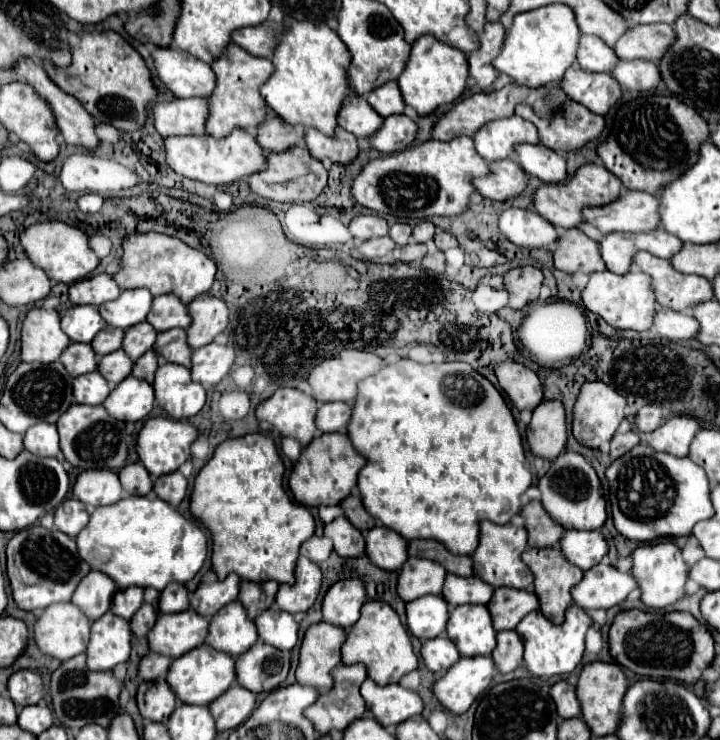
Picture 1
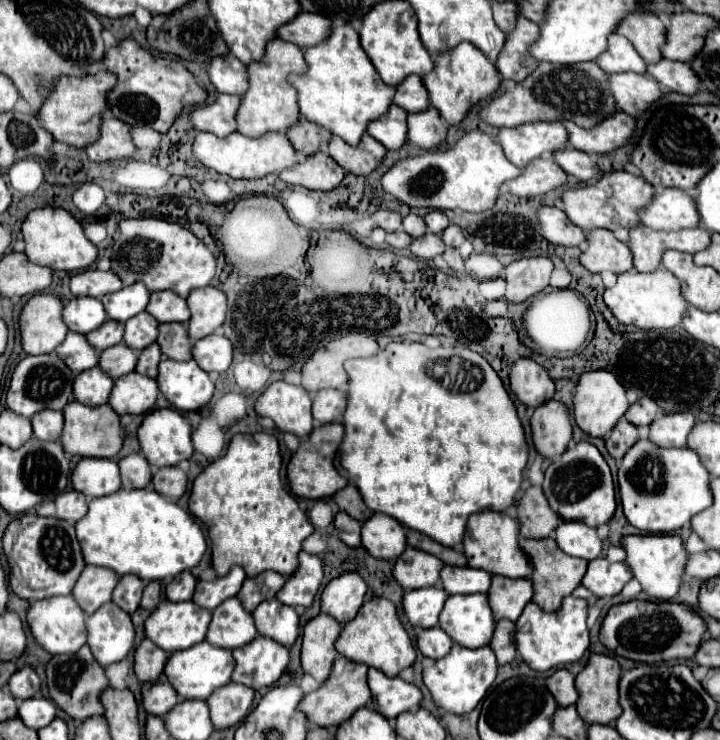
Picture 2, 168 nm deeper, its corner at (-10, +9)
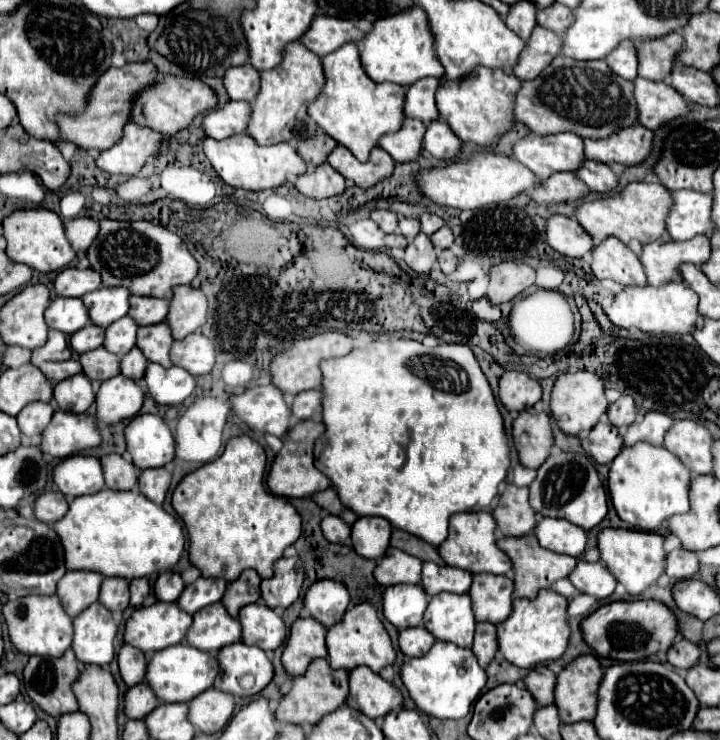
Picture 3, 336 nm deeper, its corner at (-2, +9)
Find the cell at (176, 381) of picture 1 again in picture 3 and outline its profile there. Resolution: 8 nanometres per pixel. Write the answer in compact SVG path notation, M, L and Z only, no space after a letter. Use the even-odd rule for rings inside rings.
M150 364L144 378L148 382L150 396L162 406L176 406L184 402L196 388L192 374L178 366L162 368L160 364Z

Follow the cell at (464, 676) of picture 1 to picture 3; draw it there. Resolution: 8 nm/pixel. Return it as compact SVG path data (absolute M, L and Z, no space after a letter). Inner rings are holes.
M440 640L434 642L426 656L408 658L400 670L400 678L416 708L422 710L426 716L442 720L464 718L486 684L486 672L478 666L476 656L472 656L472 650Z

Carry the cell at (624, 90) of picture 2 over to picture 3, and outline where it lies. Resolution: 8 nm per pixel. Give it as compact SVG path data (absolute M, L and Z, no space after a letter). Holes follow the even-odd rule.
M636 78L634 86L634 96L640 112L638 122L650 130L656 130L662 124L690 112L690 104L686 102L686 98L666 82Z

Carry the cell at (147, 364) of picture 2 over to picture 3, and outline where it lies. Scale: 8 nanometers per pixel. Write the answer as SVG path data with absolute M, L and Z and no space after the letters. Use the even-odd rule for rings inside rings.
M134 348L122 356L122 360L120 360L122 376L126 376L130 380L140 380L144 376L144 372L146 372L146 358L138 348Z

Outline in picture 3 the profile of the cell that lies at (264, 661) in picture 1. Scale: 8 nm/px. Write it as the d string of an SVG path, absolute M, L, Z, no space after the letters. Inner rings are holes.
M244 642L224 646L218 652L218 662L220 662L220 674L214 686L234 696L254 696L262 692L270 684L274 674L272 662L266 656L266 652L256 646L248 646ZM246 674L252 674L256 678L252 690L240 688L240 678Z

